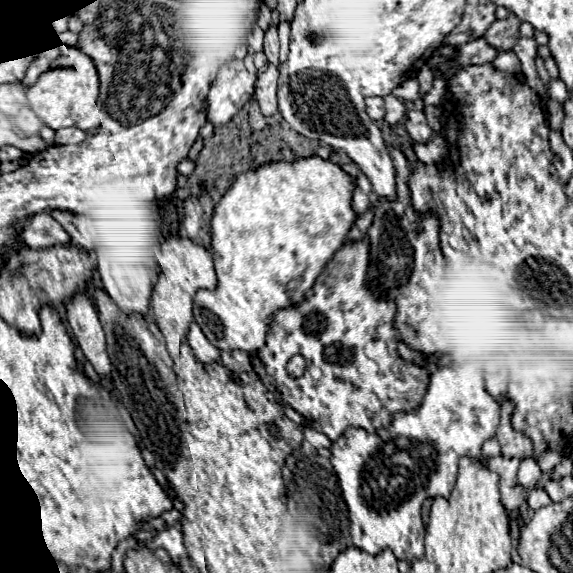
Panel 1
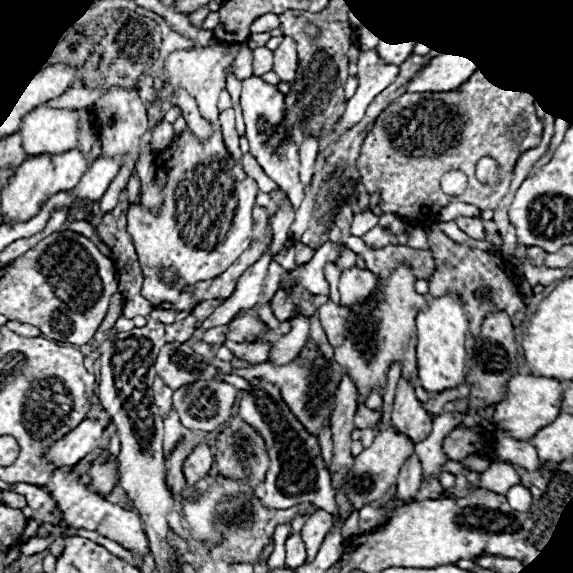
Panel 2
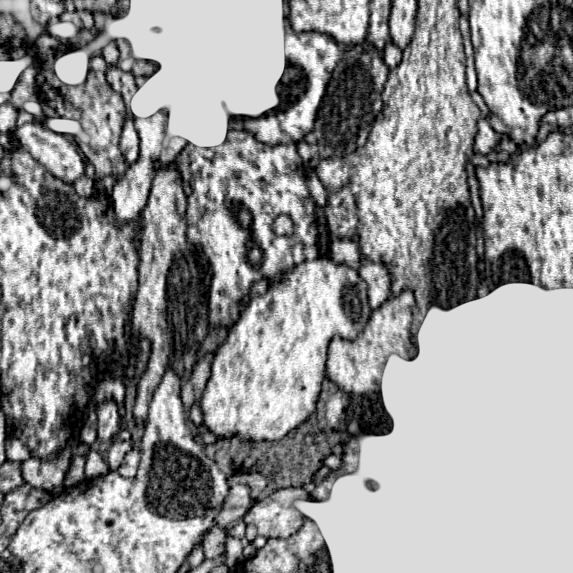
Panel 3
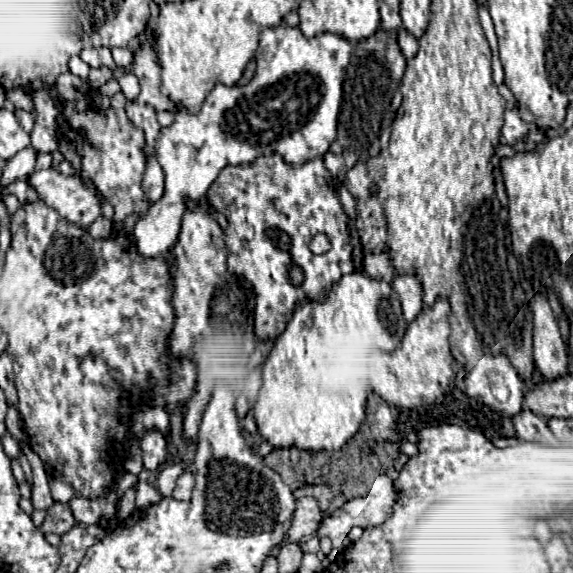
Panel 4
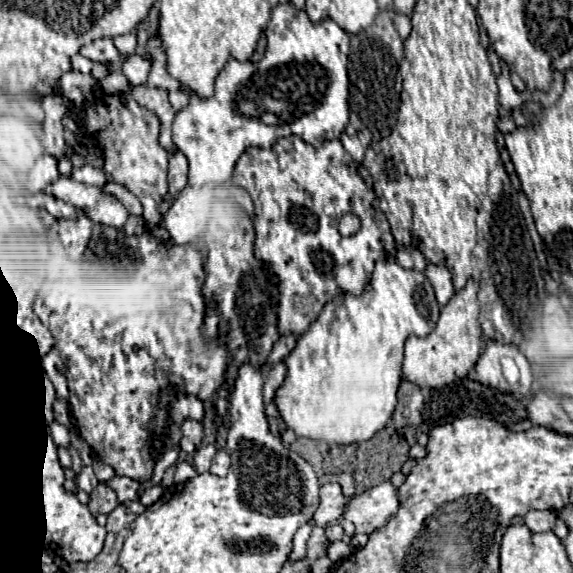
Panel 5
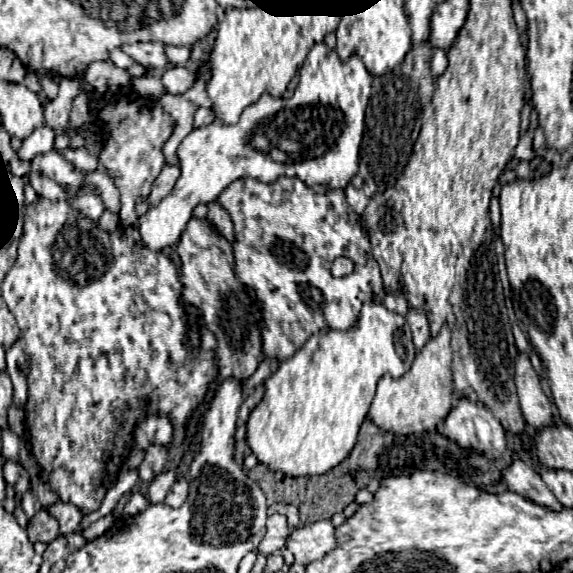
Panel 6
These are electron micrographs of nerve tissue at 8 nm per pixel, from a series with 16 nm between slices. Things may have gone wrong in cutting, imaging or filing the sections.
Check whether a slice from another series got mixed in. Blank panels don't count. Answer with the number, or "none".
2

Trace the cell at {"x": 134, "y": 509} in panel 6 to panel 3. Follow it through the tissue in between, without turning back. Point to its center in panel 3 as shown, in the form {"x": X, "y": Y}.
{"x": 95, "y": 467}

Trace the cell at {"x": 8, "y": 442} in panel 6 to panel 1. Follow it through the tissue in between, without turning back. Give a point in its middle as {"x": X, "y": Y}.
{"x": 557, "y": 91}

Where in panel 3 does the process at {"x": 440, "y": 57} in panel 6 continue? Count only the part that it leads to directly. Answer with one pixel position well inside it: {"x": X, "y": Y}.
{"x": 392, "y": 55}

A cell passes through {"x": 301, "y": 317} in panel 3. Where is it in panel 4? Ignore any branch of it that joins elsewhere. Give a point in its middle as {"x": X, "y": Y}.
{"x": 314, "y": 386}

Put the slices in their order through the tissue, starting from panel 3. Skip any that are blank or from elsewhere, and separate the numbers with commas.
3, 4, 1, 5, 6

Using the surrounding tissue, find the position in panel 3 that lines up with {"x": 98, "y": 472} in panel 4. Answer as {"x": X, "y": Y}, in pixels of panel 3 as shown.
{"x": 55, "y": 436}

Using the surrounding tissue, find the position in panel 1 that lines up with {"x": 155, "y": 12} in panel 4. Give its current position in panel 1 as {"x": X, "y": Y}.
{"x": 513, "y": 553}

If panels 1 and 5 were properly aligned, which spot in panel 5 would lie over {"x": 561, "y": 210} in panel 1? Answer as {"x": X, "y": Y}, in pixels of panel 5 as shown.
{"x": 62, "y": 325}

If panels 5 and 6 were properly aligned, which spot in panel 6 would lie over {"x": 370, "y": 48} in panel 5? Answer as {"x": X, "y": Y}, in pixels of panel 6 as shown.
{"x": 394, "y": 90}

